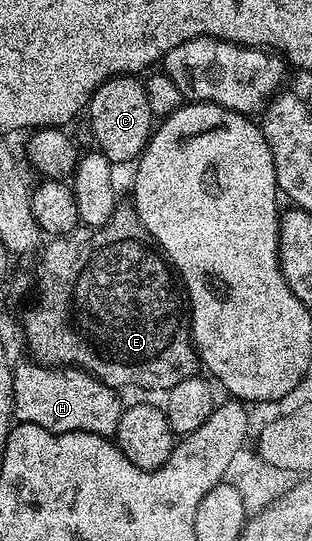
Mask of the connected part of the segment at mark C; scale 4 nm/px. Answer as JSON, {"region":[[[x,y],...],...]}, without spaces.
{"region":[[[136,75],[114,78],[92,98],[92,103],[86,110],[87,116],[92,116],[95,148],[116,167],[126,164],[127,161],[135,162],[148,148],[148,138],[154,132],[152,99],[149,90],[144,90],[140,80]]]}

